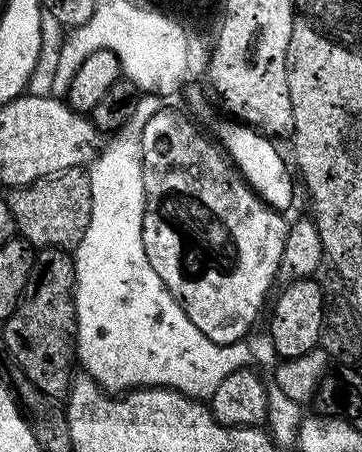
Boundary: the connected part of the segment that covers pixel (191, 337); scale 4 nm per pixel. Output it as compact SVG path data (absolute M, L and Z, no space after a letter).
M143 93L136 104L136 112L132 112L132 120L128 120L126 127L117 131L111 137L114 139L111 142L109 139L102 149L99 150L97 158L89 163L88 173L90 176L90 187L92 188L92 216L88 220L88 228L84 232L84 236L72 250L74 260L76 358L80 366L82 362L83 368L86 369L83 371L107 392L129 392L135 388L165 386L171 390L179 390L180 393L186 394L190 398L208 400L216 392L216 388L220 388L220 383L224 381L224 376L232 376L232 372L245 370L251 365L250 346L248 344L249 341L246 340L224 344L223 346L208 340L208 336L204 336L204 332L200 332L200 328L196 328L196 324L192 324L192 320L188 320L184 308L180 308L180 304L172 296L172 292L168 292L164 280L160 280L160 276L156 276L156 268L152 268L152 264L148 264L148 256L144 252L144 240L142 239L142 217L144 216L144 200L146 199L144 196L144 172L142 171L142 129L148 120L152 120L152 116L156 116L158 110L163 109L163 106L163 99L159 98L157 94Z

